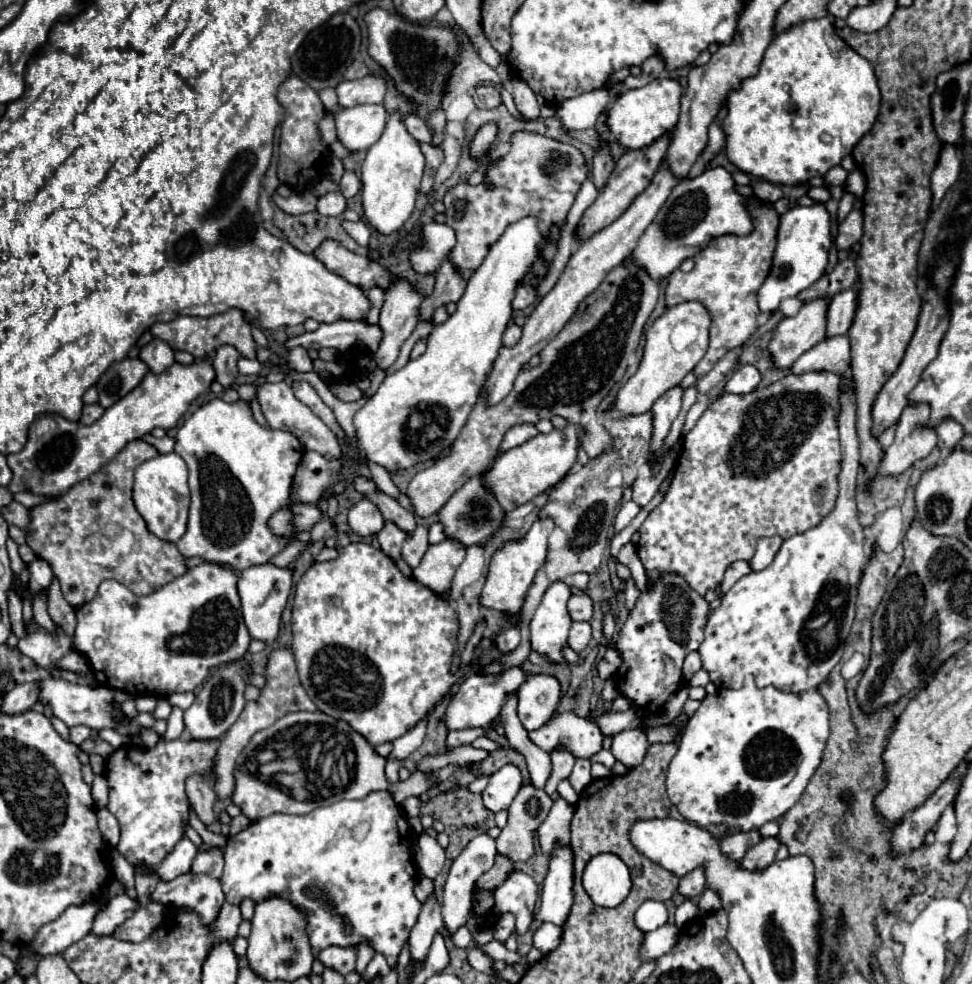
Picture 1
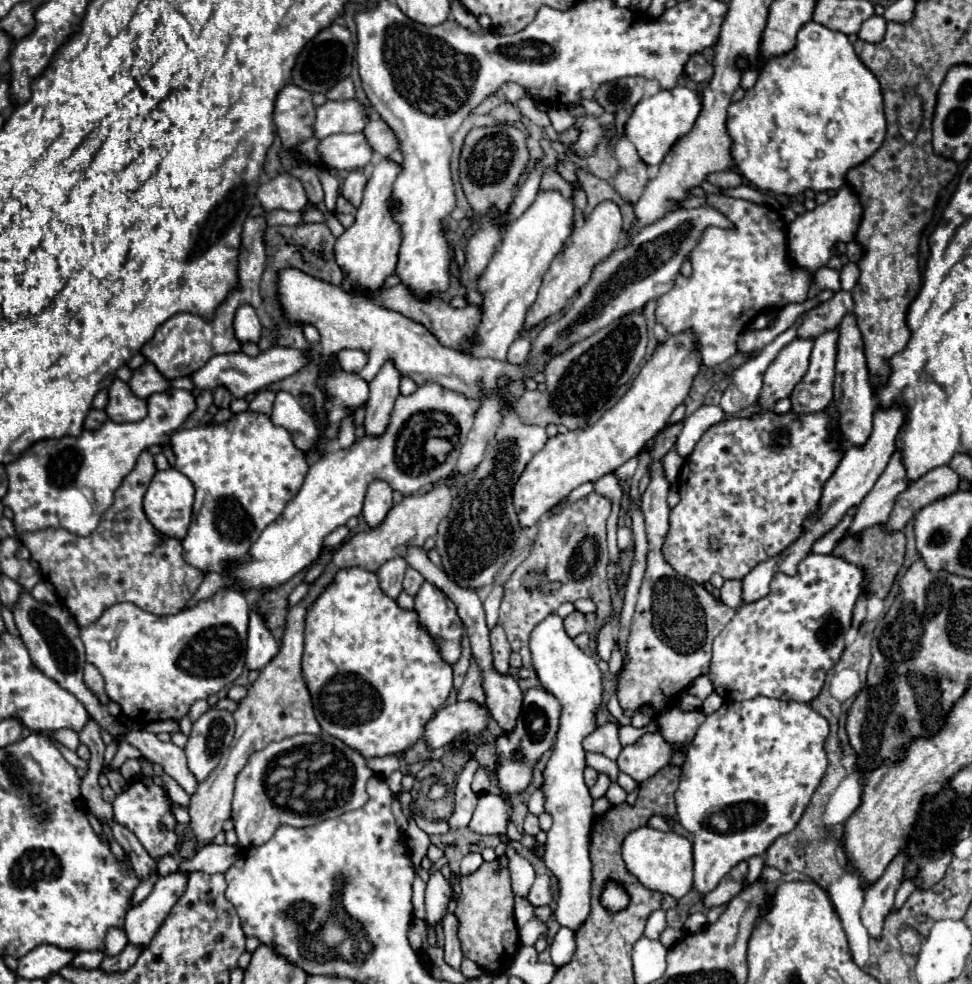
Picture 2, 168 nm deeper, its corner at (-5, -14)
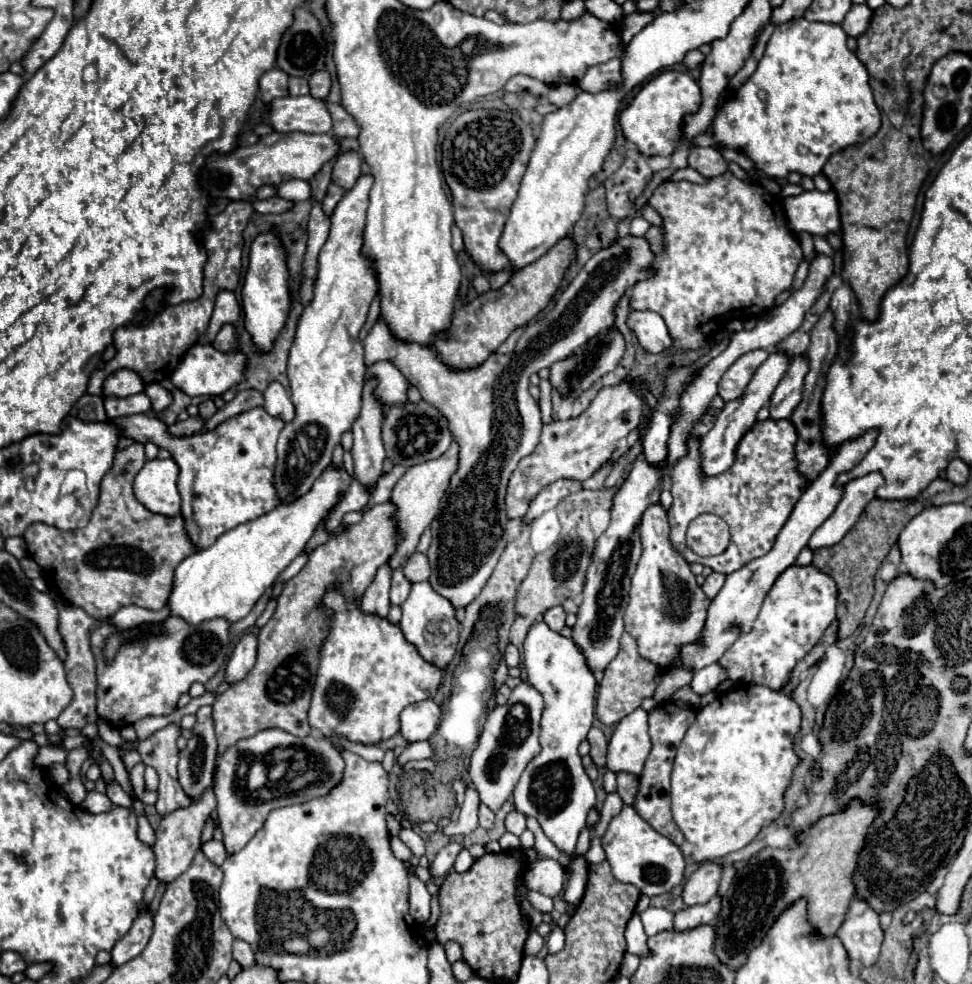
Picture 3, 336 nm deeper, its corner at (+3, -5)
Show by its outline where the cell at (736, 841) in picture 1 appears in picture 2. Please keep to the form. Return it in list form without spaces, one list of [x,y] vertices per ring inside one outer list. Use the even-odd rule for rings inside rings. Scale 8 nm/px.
[[[740,862],[732,868],[732,874],[728,872],[728,876],[708,894],[702,896],[702,904],[706,908],[714,908],[714,906],[722,906],[726,902],[730,902],[742,888],[744,888],[744,876],[748,872],[748,864]]]

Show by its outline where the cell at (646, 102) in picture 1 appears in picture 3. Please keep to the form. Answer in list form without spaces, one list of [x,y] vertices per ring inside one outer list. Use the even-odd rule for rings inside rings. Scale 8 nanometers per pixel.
[[[662,71],[650,81],[646,81],[640,91],[630,99],[630,103],[620,113],[620,125],[624,137],[632,141],[638,151],[646,157],[652,155],[672,155],[680,141],[680,121],[682,115],[694,113],[700,107],[700,87],[698,83],[680,71]]]

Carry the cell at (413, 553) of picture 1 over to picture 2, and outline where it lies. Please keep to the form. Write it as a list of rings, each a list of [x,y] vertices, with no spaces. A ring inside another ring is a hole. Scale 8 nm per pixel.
[[[414,568],[406,570],[406,578],[404,578],[404,592],[410,596],[416,596],[416,592],[420,590],[424,578],[420,576],[420,572],[416,572]]]

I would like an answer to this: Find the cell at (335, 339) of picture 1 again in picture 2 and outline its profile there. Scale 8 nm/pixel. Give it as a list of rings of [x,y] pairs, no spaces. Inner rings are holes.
[[[268,348],[266,352],[260,352],[256,358],[246,356],[244,352],[220,354],[220,356],[214,356],[212,360],[208,360],[208,364],[204,368],[194,372],[192,382],[198,390],[212,392],[218,386],[224,386],[230,390],[230,394],[234,398],[246,398],[248,394],[264,390],[272,382],[292,376],[292,372],[296,372],[296,368],[300,368],[300,364],[304,364],[304,356],[300,356],[300,352],[288,352],[288,348]]]

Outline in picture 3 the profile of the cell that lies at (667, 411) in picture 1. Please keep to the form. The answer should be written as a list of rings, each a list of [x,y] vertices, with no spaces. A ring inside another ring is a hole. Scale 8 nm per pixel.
[[[654,503],[644,511],[640,521],[642,557],[632,575],[630,603],[624,613],[626,631],[636,639],[642,659],[656,663],[660,673],[668,671],[676,659],[680,659],[680,647],[688,643],[700,643],[704,635],[704,623],[710,607],[710,599],[690,571],[690,565],[672,549],[668,541],[668,517],[660,503]]]

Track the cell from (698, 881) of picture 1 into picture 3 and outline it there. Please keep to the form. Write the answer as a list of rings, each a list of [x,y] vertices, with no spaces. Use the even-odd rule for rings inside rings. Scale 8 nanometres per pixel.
[[[762,685],[718,693],[710,705],[698,711],[696,721],[678,747],[672,771],[672,815],[686,841],[694,847],[694,863],[700,865],[710,859],[720,859],[746,847],[762,827],[784,813],[784,793],[792,783],[794,769],[802,761],[794,751],[800,725],[802,711],[796,701],[784,691],[772,691]]]

